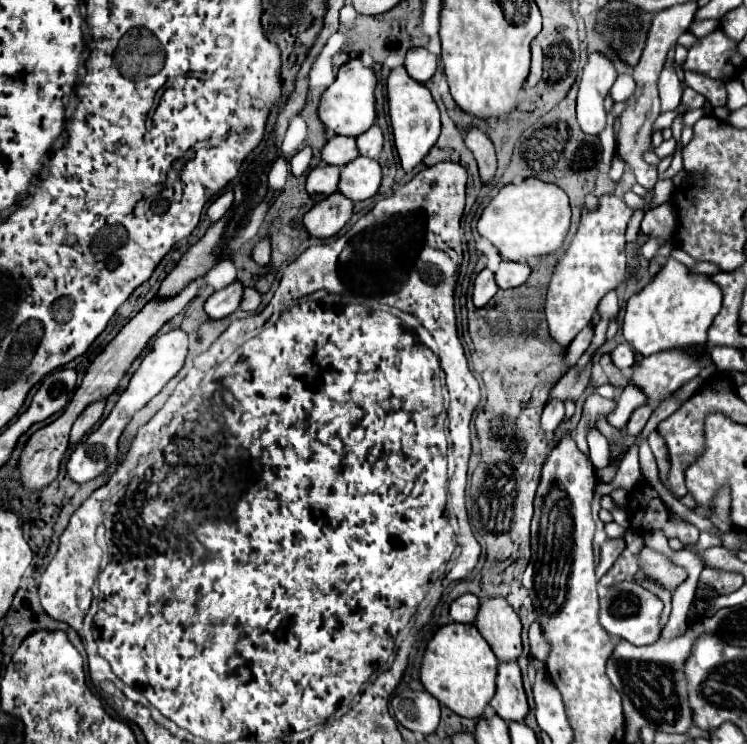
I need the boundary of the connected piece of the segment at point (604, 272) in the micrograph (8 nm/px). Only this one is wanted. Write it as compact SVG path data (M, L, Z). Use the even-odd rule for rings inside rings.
M603 194L595 210L581 210L577 234L565 254L557 260L545 296L549 336L563 348L591 322L597 302L625 280L625 228L633 210L615 194Z

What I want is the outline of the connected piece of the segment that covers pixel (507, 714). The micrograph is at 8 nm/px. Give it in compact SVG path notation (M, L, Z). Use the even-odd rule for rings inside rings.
M517 662L497 664L497 692L489 704L503 720L523 722L529 712L529 706Z

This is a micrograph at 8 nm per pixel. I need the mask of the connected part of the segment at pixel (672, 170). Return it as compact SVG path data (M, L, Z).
M677 146L673 153L673 160L670 167L659 176L659 179L673 178L679 171L683 169L682 148Z

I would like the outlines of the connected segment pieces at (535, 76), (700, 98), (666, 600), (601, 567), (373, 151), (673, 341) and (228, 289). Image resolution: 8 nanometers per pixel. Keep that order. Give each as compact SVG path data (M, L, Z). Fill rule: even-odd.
M537 42L531 44L531 72L525 80L525 86L535 86L539 80L541 80L541 74L543 74L543 52L539 48Z
M687 86L685 92L683 92L683 100L681 100L681 104L685 104L687 110L703 108L703 104L705 104L705 96L699 94L699 92L695 92L695 90L691 90L691 88Z
M643 581L640 582L640 585L646 588L647 590L651 591L653 594L655 594L658 598L660 598L663 601L664 609L660 617L660 627L661 630L663 630L672 609L672 593L669 592L669 590L665 589L662 585L655 582Z
M609 538L603 546L601 546L601 554L599 554L599 564L597 564L597 570L595 570L595 576L597 580L601 580L601 576L613 566L613 562L619 558L619 554L623 552L625 548L625 540L623 538Z
M373 124L367 132L359 134L357 140L357 148L359 148L359 154L361 156L367 156L367 158L377 158L381 154L381 148L383 148L383 134L381 134L381 128L377 124Z
M669 258L659 274L627 302L623 320L625 340L643 356L663 350L691 350L701 354L707 346L707 330L721 308L719 286L707 276L691 274L681 262Z
M233 282L217 292L213 292L205 302L205 314L211 320L221 320L239 308L239 296L243 296L243 286Z

